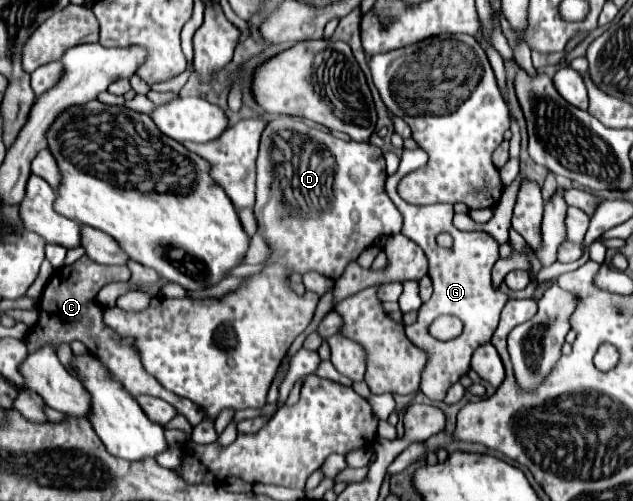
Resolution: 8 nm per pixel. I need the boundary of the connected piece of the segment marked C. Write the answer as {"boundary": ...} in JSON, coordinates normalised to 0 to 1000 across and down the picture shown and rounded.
{"boundary":[[[136,509],[126,513],[120,525],[98,533],[92,541],[85,541],[85,549],[79,553],[66,597],[63,597],[63,637],[60,645],[44,661],[44,669],[38,673],[38,681],[44,685],[44,701],[54,701],[57,693],[66,693],[73,685],[114,685],[114,681],[130,681],[136,689],[136,697],[155,713],[177,745],[180,752],[186,752],[186,760],[193,760],[193,768],[212,788],[240,788],[240,792],[253,792],[259,800],[265,800],[269,808],[278,812],[278,820],[284,828],[291,828],[303,848],[313,848],[319,840],[319,816],[313,808],[306,808],[300,796],[281,792],[269,780],[262,780],[240,749],[227,745],[227,733],[221,725],[221,713],[215,705],[215,697],[202,685],[193,685],[193,677],[161,645],[161,613],[155,613],[152,605],[152,585],[167,569],[167,565],[180,565],[180,561],[202,561],[202,533],[196,529],[155,529],[145,517],[139,517]]]}

